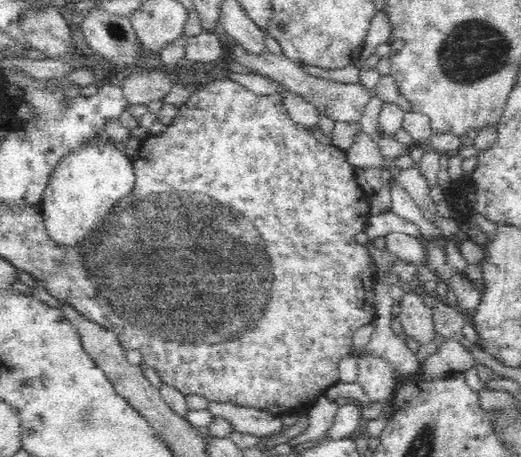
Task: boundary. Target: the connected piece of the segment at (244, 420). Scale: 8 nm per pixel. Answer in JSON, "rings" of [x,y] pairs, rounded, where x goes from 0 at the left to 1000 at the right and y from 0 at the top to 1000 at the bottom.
{"rings":[[[403,877],[397,897],[424,910],[447,928],[447,943],[501,956],[516,956],[539,945],[541,910],[520,908],[488,891],[463,891],[445,882]]]}

